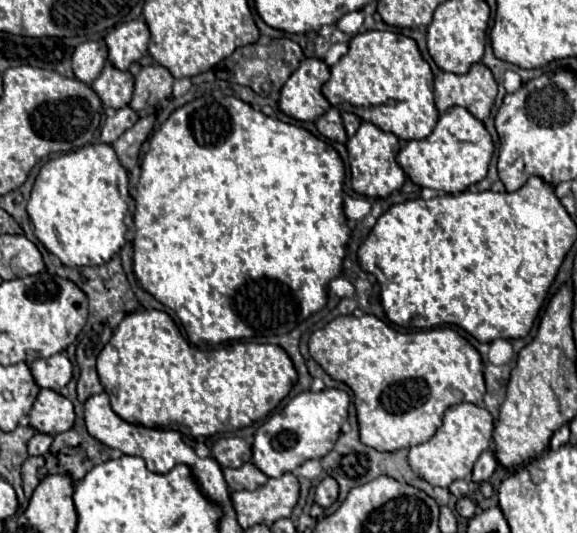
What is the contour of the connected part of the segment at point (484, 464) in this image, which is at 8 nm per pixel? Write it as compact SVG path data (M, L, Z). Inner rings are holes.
M487 450L487 452L483 452L483 454L479 456L479 460L475 462L471 480L477 482L477 484L487 482L487 480L491 478L491 474L495 472L495 468L497 468L497 460L495 460L495 456L493 456L493 450Z

